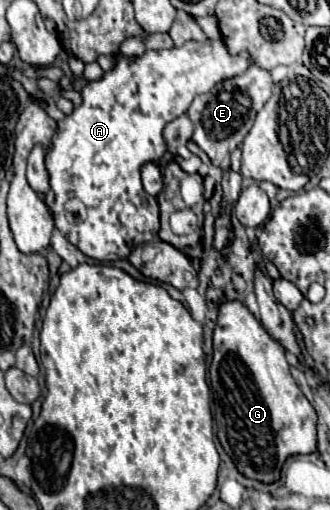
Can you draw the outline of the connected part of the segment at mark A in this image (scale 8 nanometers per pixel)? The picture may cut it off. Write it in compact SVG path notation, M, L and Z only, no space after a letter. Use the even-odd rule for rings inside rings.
M222 40L206 42L186 42L180 48L168 50L146 50L142 56L128 58L116 54L116 64L112 70L104 72L100 80L92 80L82 90L82 106L74 108L62 122L52 140L52 148L46 152L46 168L50 172L50 192L46 194L46 206L54 214L54 224L62 236L74 244L86 256L98 262L126 260L134 246L146 244L158 236L160 230L160 210L156 198L144 192L140 182L140 168L148 162L158 162L168 146L162 130L168 122L182 116L196 94L210 92L216 82L224 78L238 76L252 66L248 54L230 56Z

